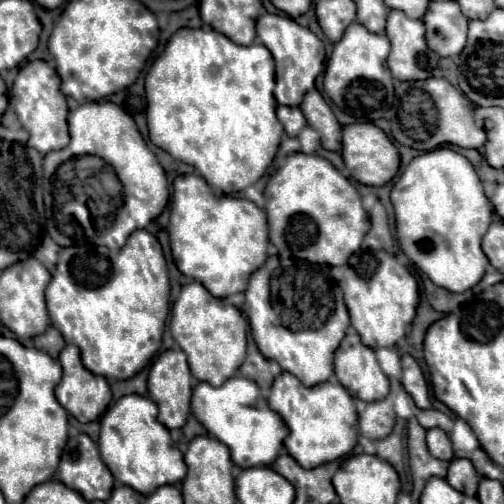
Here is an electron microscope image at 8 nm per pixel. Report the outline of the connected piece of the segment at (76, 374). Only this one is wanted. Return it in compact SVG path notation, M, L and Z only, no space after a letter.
M65 345L61 355L59 355L59 363L63 367L63 379L59 383L59 387L55 387L55 397L57 401L79 421L79 423L89 423L99 419L101 411L105 411L111 403L111 389L105 377L99 375L91 375L91 371L87 371L81 363L79 357L79 347L75 345Z

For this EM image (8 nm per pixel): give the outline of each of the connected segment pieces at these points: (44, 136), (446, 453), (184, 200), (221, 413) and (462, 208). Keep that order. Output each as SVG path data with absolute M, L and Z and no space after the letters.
M29 61L25 67L21 67L13 89L11 89L11 103L17 113L17 119L21 121L23 129L29 133L31 147L35 147L39 153L49 153L55 149L63 149L69 143L67 133L67 101L65 95L59 91L59 77L57 71L47 61Z
M431 429L427 431L427 447L429 447L429 453L437 459L443 459L443 461L451 461L453 459L453 447L451 447L451 439L445 431L439 431L439 429Z
M179 175L173 181L167 226L177 269L207 287L215 297L245 291L249 275L267 259L267 219L255 203L213 191L201 175Z
M235 375L227 379L221 387L213 387L209 383L195 385L191 397L191 411L195 419L209 431L209 435L229 447L231 459L239 467L257 467L273 463L287 435L287 427L281 417L269 409L259 387L245 377Z
M439 147L415 157L393 185L391 203L395 207L399 247L435 285L453 293L463 293L479 283L489 265L489 259L481 249L481 239L491 225L491 203L467 157L449 147Z

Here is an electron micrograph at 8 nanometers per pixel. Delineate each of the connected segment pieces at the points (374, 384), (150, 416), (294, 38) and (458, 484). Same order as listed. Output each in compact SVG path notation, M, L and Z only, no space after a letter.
M349 331L335 351L335 377L347 391L361 401L385 399L389 379L381 371L371 347L363 345L355 331Z
M125 395L105 411L99 423L100 434L97 446L101 451L101 459L103 459L103 463L107 463L113 477L117 481L121 481L123 485L135 489L137 493L149 495L157 487L183 481L183 477L187 475L187 465L183 463L183 453L179 451L179 447L171 439L169 429L157 421L157 405L151 399L141 397L141 395Z
M265 13L257 19L257 37L271 51L273 61L275 57L277 87L273 89L273 97L275 101L277 99L277 107L280 105L297 107L303 101L303 95L315 87L315 77L323 71L325 63L323 43L307 27L297 25L293 19L285 15L271 15L271 13Z
M453 459L449 463L449 473L447 473L447 483L455 487L463 495L477 495L477 485L479 485L479 475L469 459Z

